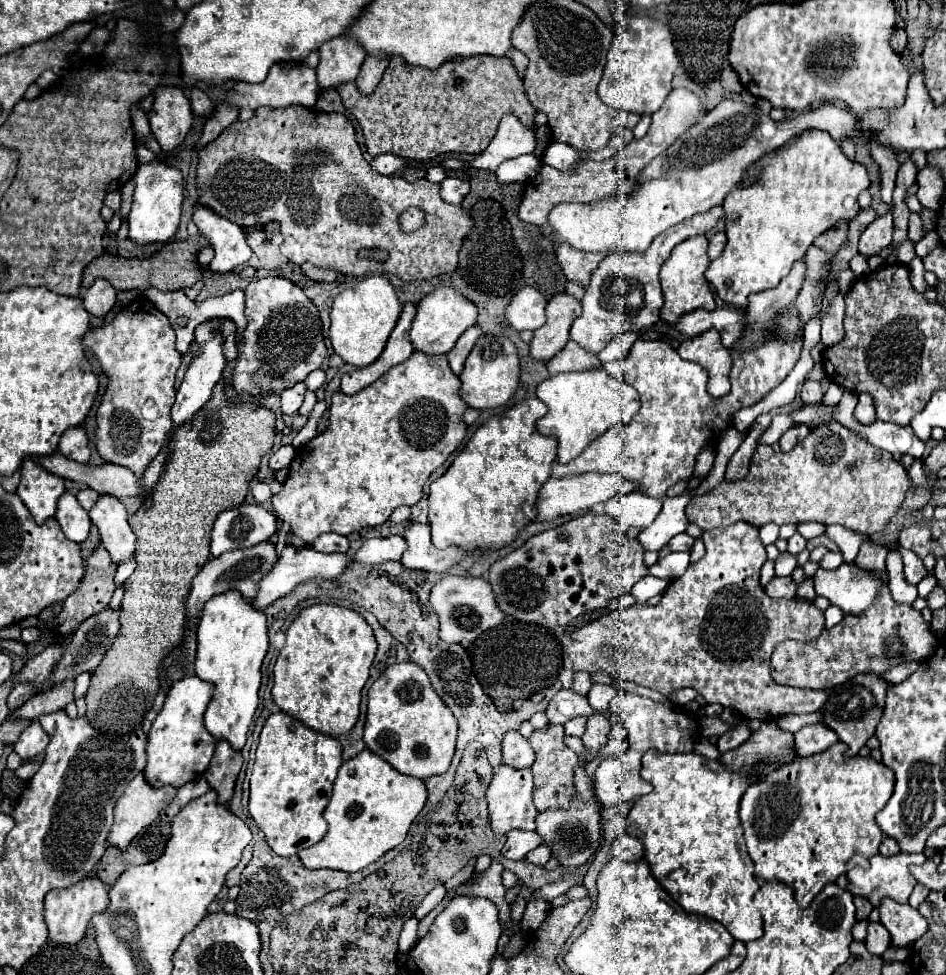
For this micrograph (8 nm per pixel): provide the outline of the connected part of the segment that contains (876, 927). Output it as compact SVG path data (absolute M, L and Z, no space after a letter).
M876 922L876 924L868 924L868 936L866 936L866 946L868 946L868 950L872 952L872 954L876 954L876 956L882 956L884 954L884 950L890 946L890 942L892 942L892 938L890 938L890 934L888 934L888 930L880 924L880 922Z

